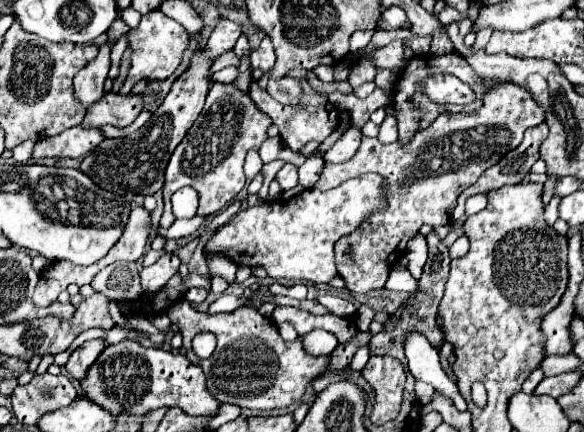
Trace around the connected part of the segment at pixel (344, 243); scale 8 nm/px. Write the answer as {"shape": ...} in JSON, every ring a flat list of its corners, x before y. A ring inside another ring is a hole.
{"shape":[[512,83,498,85,484,95,484,105,476,113,462,113,462,121,456,115,442,115,426,131,416,133,408,145,380,145,378,139,362,137,356,155,346,163,326,163,324,171,314,187,332,189,350,177,362,173,378,173,386,179,384,195,388,207,370,215,354,233,342,237,336,243,336,263,346,287,354,293,368,293,386,285,390,267,405,253,407,243,418,233,420,225,448,225,456,207,458,195,474,185,478,177,492,165,522,143,524,131,540,125,546,117,542,107,532,95],[348,249,352,257,348,259]]}

